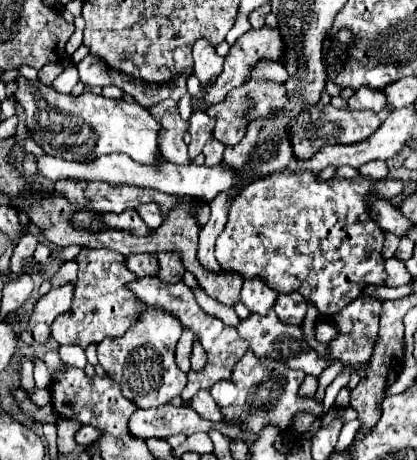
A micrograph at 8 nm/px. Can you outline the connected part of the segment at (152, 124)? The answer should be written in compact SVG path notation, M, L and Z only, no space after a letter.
M20 77L16 83L16 99L26 111L30 137L46 155L78 163L90 163L108 153L126 153L142 165L156 165L160 159L158 131L162 125L138 103L130 105L124 99L104 99L102 95L92 93L82 93L78 97L62 95L50 85L42 85L38 79L30 81Z

